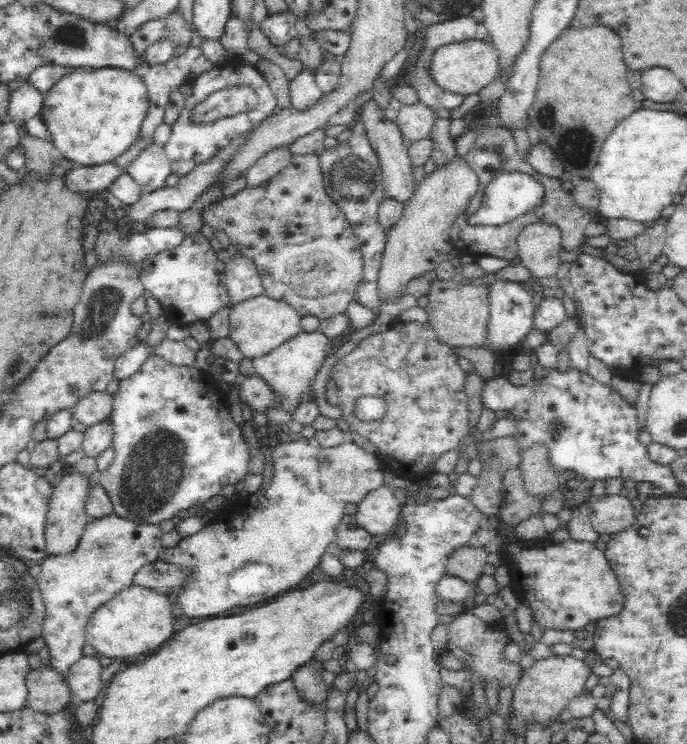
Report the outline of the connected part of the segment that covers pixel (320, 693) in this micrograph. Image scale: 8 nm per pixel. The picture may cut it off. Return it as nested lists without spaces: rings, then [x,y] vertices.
[[[313,660],[305,662],[290,674],[296,690],[308,703],[326,701],[327,685],[320,674],[321,668]]]

